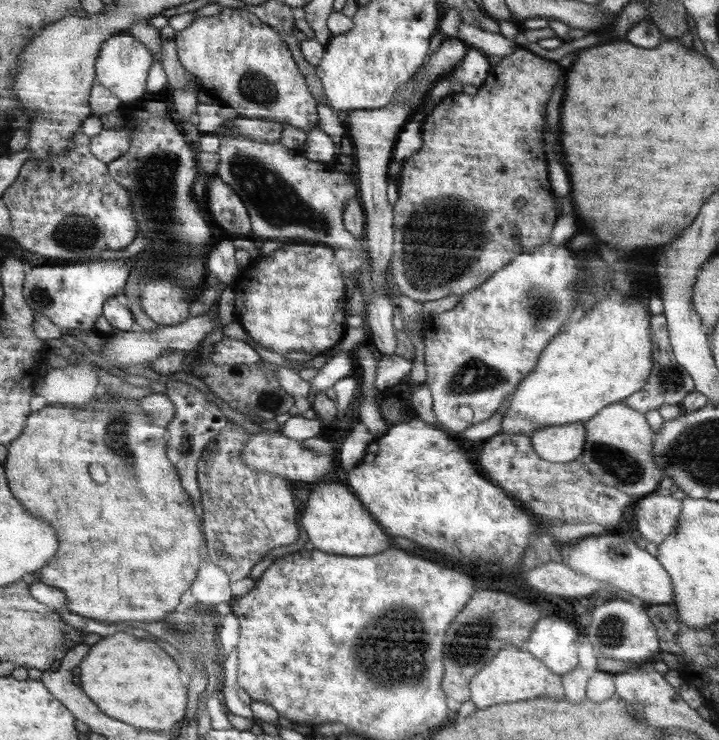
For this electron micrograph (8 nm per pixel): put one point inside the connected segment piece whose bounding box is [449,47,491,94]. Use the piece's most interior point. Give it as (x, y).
(474, 68)

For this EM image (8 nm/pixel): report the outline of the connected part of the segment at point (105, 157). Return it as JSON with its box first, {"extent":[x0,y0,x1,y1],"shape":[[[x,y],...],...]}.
{"extent":[89,129,132,165],"shape":[[[103,129],[97,136],[92,136],[89,149],[94,157],[100,158],[106,165],[125,155],[132,147],[130,132],[122,130]]]}

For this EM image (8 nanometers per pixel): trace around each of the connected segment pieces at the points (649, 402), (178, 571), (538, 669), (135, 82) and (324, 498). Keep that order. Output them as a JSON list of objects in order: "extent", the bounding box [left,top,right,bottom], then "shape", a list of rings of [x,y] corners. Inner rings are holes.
[{"extent":[623,312,696,414],"shape":[[[663,312],[650,317],[650,330],[651,341],[653,342],[652,358],[654,368],[646,384],[638,392],[631,394],[628,399],[623,401],[623,403],[629,405],[630,408],[636,409],[637,412],[644,414],[650,410],[659,410],[662,405],[681,406],[684,396],[690,394],[690,392],[694,392],[696,389],[693,377],[675,360],[669,339],[668,321]]]},{"extent":[5,392,204,624],"shape":[[[108,392],[112,398],[110,401],[100,400],[95,396],[86,408],[72,408],[66,405],[50,405],[48,404],[42,410],[34,412],[34,416],[30,416],[28,426],[22,431],[22,434],[12,443],[7,445],[8,454],[5,464],[6,476],[10,478],[9,485],[13,489],[14,496],[18,496],[18,500],[22,504],[26,504],[26,508],[30,508],[30,512],[34,512],[34,516],[54,524],[54,530],[58,532],[58,540],[62,540],[62,548],[58,548],[58,556],[54,556],[54,560],[40,572],[40,582],[46,582],[50,586],[64,590],[67,604],[66,609],[78,616],[90,618],[90,620],[100,620],[100,622],[120,622],[120,624],[130,624],[130,622],[156,622],[156,620],[164,620],[164,616],[168,612],[177,611],[176,606],[183,602],[182,596],[184,592],[190,588],[190,584],[196,578],[196,570],[200,570],[200,546],[204,544],[204,535],[200,530],[200,520],[192,508],[191,498],[182,486],[178,471],[167,455],[167,428],[154,425],[148,416],[144,414],[139,404],[139,399],[129,399],[128,397],[119,395],[118,393]],[[98,464],[104,468],[104,472],[108,474],[108,482],[106,484],[98,484],[94,482],[90,474],[90,466]]]},{"extent":[470,646,565,709],"shape":[[[506,646],[502,652],[498,652],[498,656],[493,657],[492,662],[486,663],[478,675],[473,677],[470,689],[472,702],[477,709],[485,709],[504,702],[532,700],[540,696],[550,696],[556,700],[565,698],[565,686],[561,676],[532,653],[522,652],[516,646]]]},{"extent":[97,31,155,103],"shape":[[[126,31],[114,33],[101,44],[100,54],[97,56],[99,85],[110,89],[111,93],[122,103],[131,103],[139,98],[147,98],[148,73],[155,61],[155,56],[140,40],[136,40]]]},{"extent":[302,480,390,556],"shape":[[[336,480],[313,483],[304,512],[302,528],[308,534],[308,546],[342,556],[372,556],[390,548],[390,538],[380,528],[361,499],[346,484]]]}]

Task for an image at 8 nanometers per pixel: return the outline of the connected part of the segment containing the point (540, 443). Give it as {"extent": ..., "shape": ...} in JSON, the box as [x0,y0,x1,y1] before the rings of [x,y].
{"extent":[529,422,588,463],"shape":[[[581,422],[542,427],[529,434],[533,447],[546,460],[569,463],[584,454],[588,434]]]}

